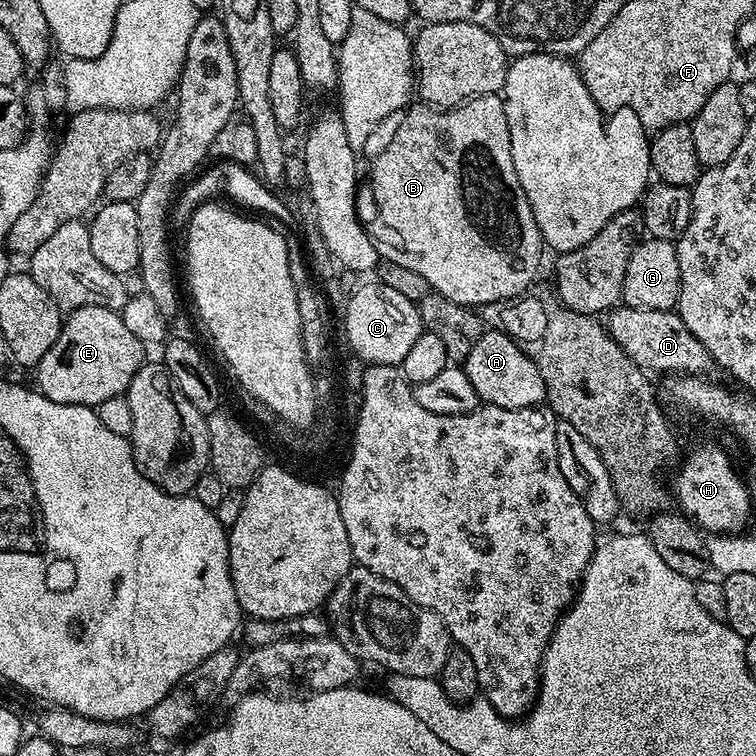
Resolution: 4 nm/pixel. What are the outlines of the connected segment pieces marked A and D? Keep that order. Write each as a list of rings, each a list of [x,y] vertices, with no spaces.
[[[485,330],[482,338],[478,338],[478,342],[474,342],[474,350],[470,350],[470,354],[464,359],[462,367],[464,373],[470,378],[477,397],[485,405],[494,408],[515,408],[519,410],[521,408],[535,408],[545,403],[546,389],[538,366],[534,366],[532,359],[503,330]]]
[[[617,306],[607,313],[606,329],[614,342],[622,346],[622,350],[635,364],[645,370],[654,368],[658,372],[672,372],[668,374],[702,374],[706,372],[710,357],[708,351],[690,334],[686,322],[682,322],[679,311],[650,310],[649,308],[630,308]]]

